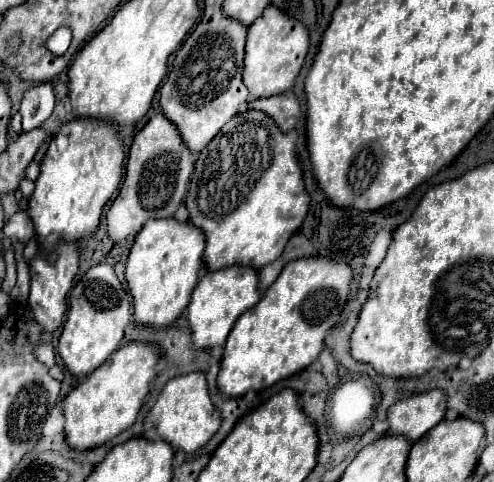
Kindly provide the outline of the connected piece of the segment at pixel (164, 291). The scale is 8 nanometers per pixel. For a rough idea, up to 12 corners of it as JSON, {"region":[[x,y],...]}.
{"region":[[148,221],[130,249],[134,321],[168,327],[198,283],[204,233]]}

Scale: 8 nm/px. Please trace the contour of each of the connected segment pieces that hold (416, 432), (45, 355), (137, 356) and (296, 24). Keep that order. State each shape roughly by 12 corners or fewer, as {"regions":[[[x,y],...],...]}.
{"regions":[[[440,389],[388,409],[388,435],[414,443],[444,419]],[[50,341],[36,345],[34,353],[46,367],[52,367],[54,353]],[[122,345],[64,401],[68,447],[128,429],[160,353]],[[268,5],[248,27],[244,83],[258,99],[290,91],[310,39]]]}

